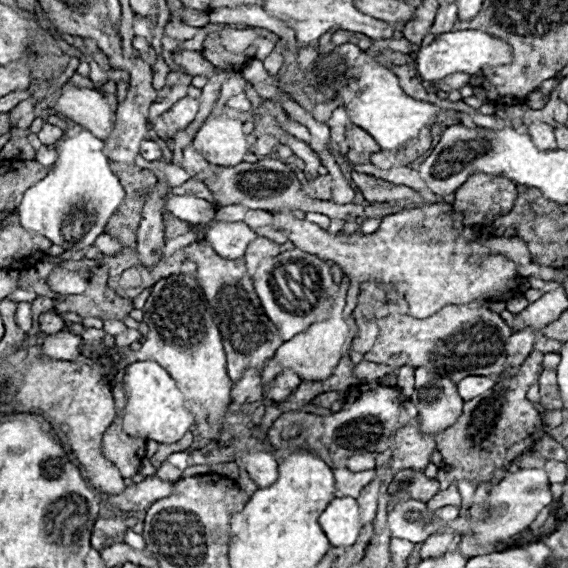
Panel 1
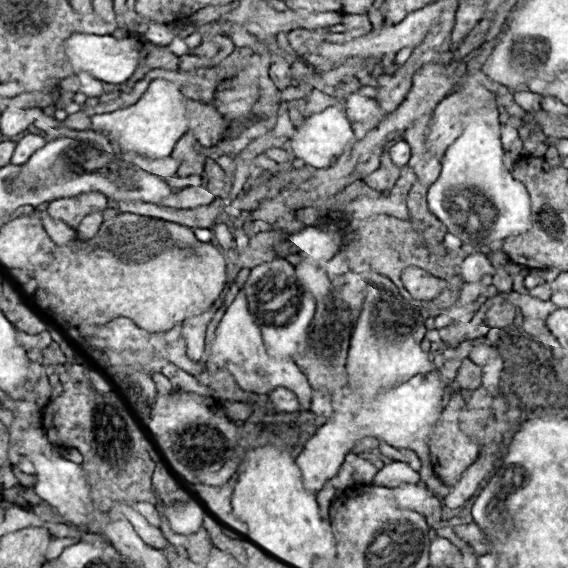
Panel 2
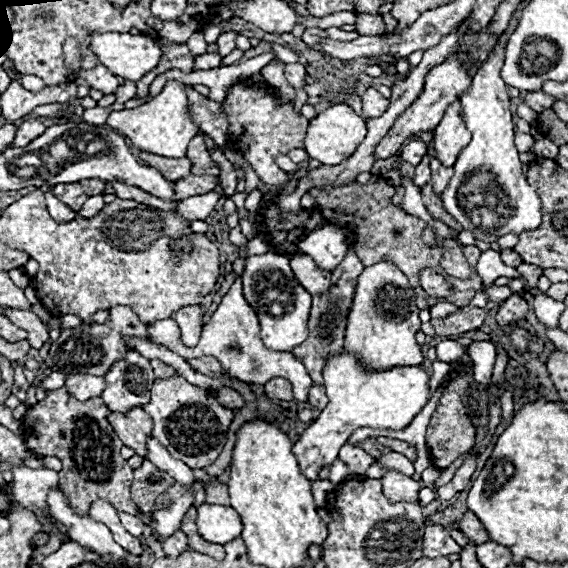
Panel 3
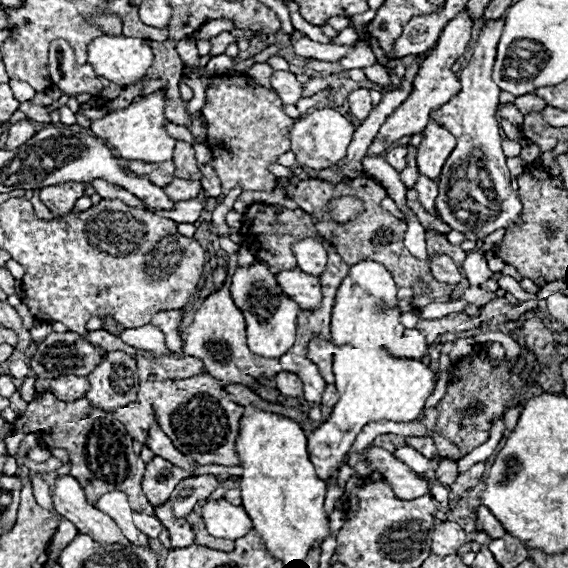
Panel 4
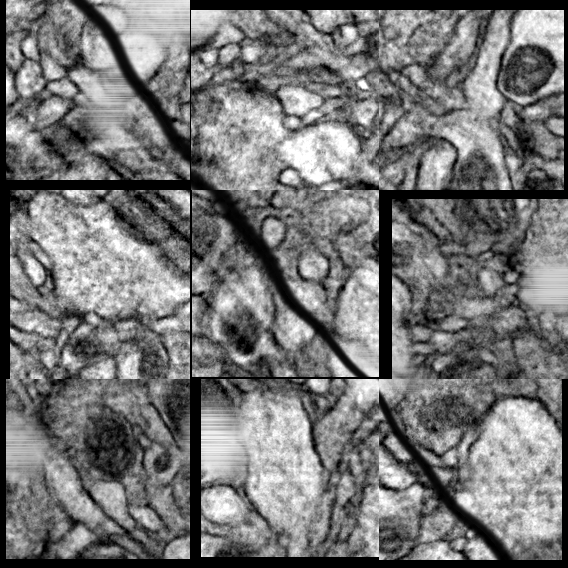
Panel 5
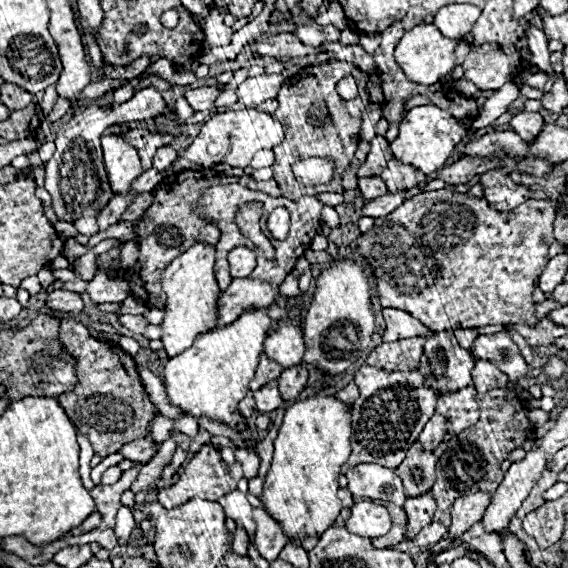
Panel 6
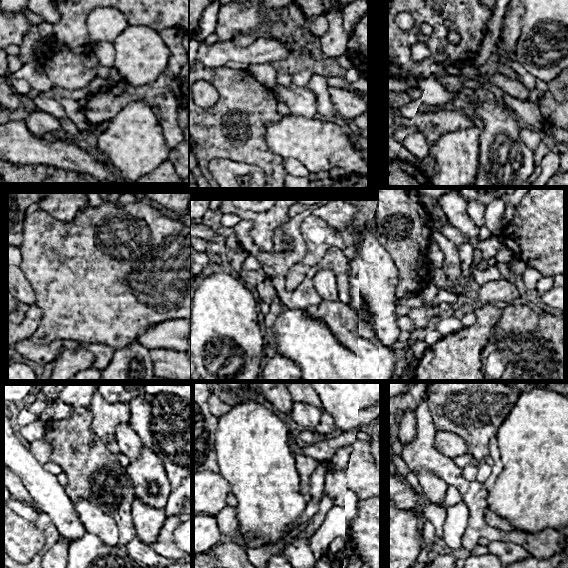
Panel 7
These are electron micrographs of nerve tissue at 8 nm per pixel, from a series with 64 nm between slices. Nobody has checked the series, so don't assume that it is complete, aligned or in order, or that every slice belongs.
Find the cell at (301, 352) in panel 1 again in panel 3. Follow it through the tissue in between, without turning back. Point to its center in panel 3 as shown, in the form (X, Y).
(233, 335)

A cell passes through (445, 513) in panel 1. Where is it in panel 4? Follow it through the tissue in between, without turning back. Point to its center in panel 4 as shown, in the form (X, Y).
(151, 526)

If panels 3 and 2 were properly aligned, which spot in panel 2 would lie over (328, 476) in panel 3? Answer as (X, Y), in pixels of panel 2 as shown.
(332, 486)

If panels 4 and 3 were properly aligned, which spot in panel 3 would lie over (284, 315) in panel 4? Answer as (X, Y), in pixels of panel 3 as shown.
(297, 311)

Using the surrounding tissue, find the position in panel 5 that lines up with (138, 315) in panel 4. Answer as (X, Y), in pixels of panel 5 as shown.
(172, 302)

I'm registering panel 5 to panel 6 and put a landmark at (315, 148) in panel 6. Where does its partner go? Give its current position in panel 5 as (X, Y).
(236, 170)

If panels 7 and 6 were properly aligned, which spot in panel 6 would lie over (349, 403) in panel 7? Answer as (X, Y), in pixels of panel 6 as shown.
(222, 389)

